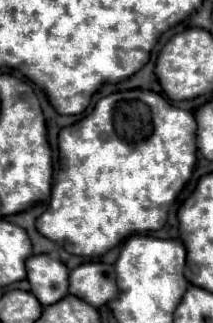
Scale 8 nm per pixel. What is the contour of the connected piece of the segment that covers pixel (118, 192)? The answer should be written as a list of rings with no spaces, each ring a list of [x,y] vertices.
[[[131,89],[99,99],[91,115],[59,131],[61,169],[53,185],[49,207],[37,219],[37,231],[65,245],[73,255],[101,257],[129,235],[161,229],[167,221],[171,203],[191,179],[197,161],[195,135],[197,123],[193,113],[173,107],[159,93]]]

